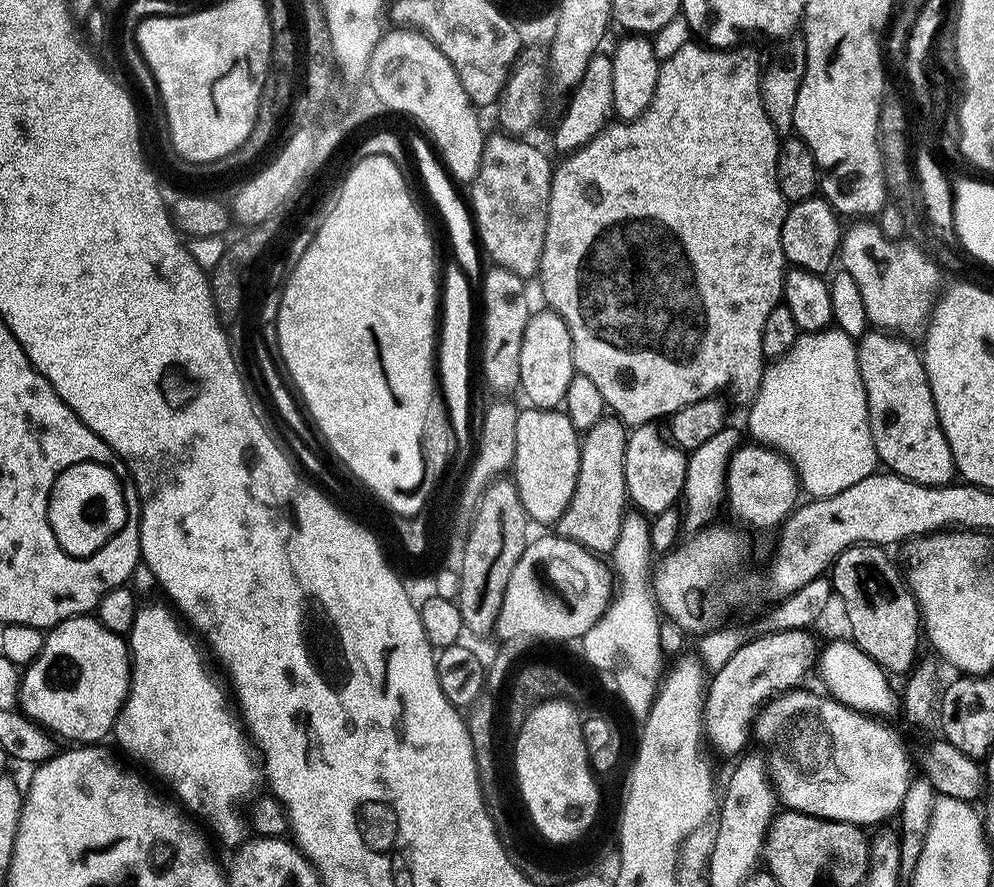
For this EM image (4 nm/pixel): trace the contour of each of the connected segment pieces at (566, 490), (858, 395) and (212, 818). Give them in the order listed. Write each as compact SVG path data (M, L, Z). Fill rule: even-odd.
M534 407L521 411L518 418L518 450L516 451L514 473L516 472L516 492L520 495L519 507L524 509L533 525L552 524L556 526L559 525L562 514L566 514L574 498L574 490L578 486L581 443L581 433L576 431L574 422L570 422L567 412Z
M837 328L827 332L803 333L780 361L764 372L760 392L753 400L748 426L759 445L770 447L792 462L799 483L814 500L830 499L877 473L880 466L869 426L866 390L862 380L857 341Z
M167 603L164 604L141 607L136 613L130 637L132 688L116 724L114 740L134 759L141 760L154 775L161 776L172 787L177 796L175 799L193 817L201 816L218 839L247 842L253 839L254 833L249 821L240 817L240 807L244 800L251 801L257 795L256 787L262 784L261 769L257 761L256 764L252 761L253 745L241 717L234 711L229 689L224 689L219 678L208 669L209 657L201 641L189 631L185 621Z

